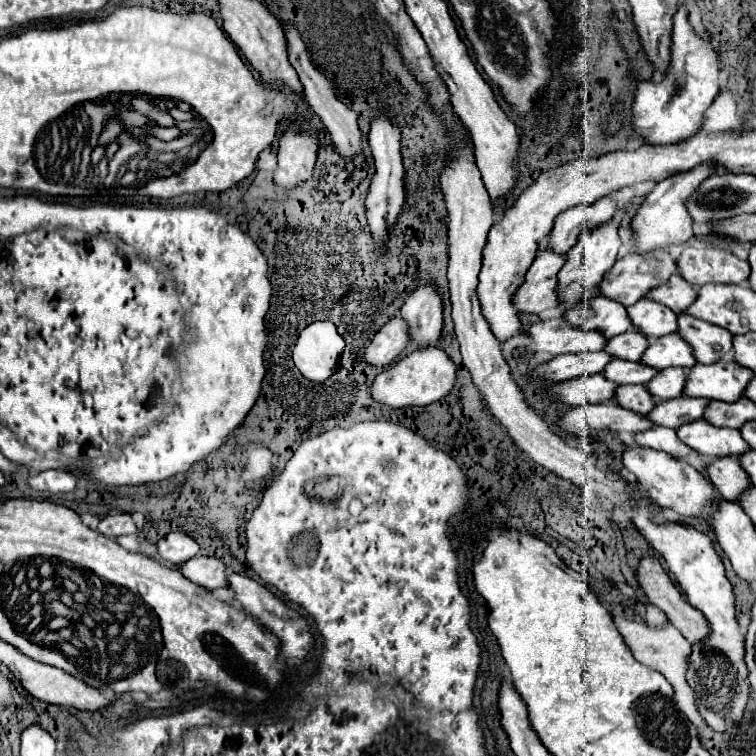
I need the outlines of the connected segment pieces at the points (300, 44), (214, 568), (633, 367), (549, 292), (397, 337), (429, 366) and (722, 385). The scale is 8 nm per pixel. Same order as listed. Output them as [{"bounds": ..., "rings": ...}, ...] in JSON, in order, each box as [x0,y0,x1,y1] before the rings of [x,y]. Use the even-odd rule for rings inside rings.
[{"bounds":[284,25,362,159],"rings":[[[284,25],[284,35],[286,35],[286,41],[288,41],[288,53],[290,53],[290,63],[294,65],[294,69],[298,71],[298,77],[304,85],[304,95],[306,95],[306,101],[308,105],[312,107],[312,111],[322,119],[324,127],[328,129],[330,133],[330,139],[332,143],[336,145],[336,149],[340,151],[340,155],[344,159],[352,159],[354,155],[358,155],[362,151],[362,145],[360,145],[360,129],[358,129],[358,117],[352,109],[348,109],[338,97],[336,97],[336,91],[332,87],[332,83],[326,79],[324,73],[320,73],[314,63],[310,61],[308,53],[306,53],[306,45],[304,41],[300,39],[300,33],[292,27],[292,25]]]},{"bounds":[180,555,226,591],"rings":[[[196,555],[190,561],[182,563],[180,573],[186,575],[186,579],[190,579],[192,583],[212,591],[218,587],[226,587],[226,567],[220,559],[216,557],[204,557],[204,555]]]},{"bounds":[602,359,658,385],"rings":[[[614,359],[602,371],[602,375],[616,385],[646,385],[656,373],[658,371],[652,367],[644,367],[640,363],[622,361],[622,359]]]},{"bounds":[512,243,564,315],"rings":[[[542,243],[534,263],[530,265],[524,283],[516,289],[512,301],[518,313],[528,313],[528,315],[542,315],[544,311],[558,309],[560,307],[560,297],[556,291],[558,285],[558,271],[564,265],[564,257],[556,255],[546,249]]]},{"bounds":[360,317,408,367],"rings":[[[394,317],[374,335],[372,343],[360,355],[360,363],[370,367],[388,367],[408,343],[408,325],[402,317]]]},{"bounds":[370,347,456,407],"rings":[[[424,347],[416,349],[402,361],[390,365],[384,369],[370,387],[370,397],[376,403],[388,405],[388,407],[408,407],[408,405],[430,405],[434,401],[440,401],[454,385],[456,381],[456,367],[452,359],[438,347]]]},{"bounds":[684,361,752,403],"rings":[[[716,361],[710,365],[696,363],[688,371],[684,395],[732,403],[742,397],[742,391],[752,377],[752,371],[736,365],[734,361]]]}]

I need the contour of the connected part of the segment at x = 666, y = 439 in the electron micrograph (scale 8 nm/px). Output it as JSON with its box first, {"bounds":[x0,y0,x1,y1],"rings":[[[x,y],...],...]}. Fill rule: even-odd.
{"bounds":[634,427,710,471],"rings":[[[652,427],[648,431],[636,433],[634,441],[640,447],[650,447],[650,449],[674,455],[674,459],[684,461],[698,471],[702,471],[702,467],[710,461],[708,457],[700,457],[700,453],[684,447],[684,443],[680,443],[680,439],[676,437],[676,431],[672,431],[668,427]]]}

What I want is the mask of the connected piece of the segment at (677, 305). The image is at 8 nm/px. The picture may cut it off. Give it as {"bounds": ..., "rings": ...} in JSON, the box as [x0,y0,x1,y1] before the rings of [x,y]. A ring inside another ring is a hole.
{"bounds":[646,273,698,315],"rings":[[[676,273],[676,275],[672,275],[672,279],[668,279],[668,283],[648,291],[646,299],[662,303],[678,315],[696,301],[696,295],[698,295],[696,289],[690,283],[686,283],[684,279],[680,279],[680,275]]]}

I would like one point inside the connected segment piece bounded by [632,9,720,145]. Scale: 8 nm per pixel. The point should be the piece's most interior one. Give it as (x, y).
(668, 111)

